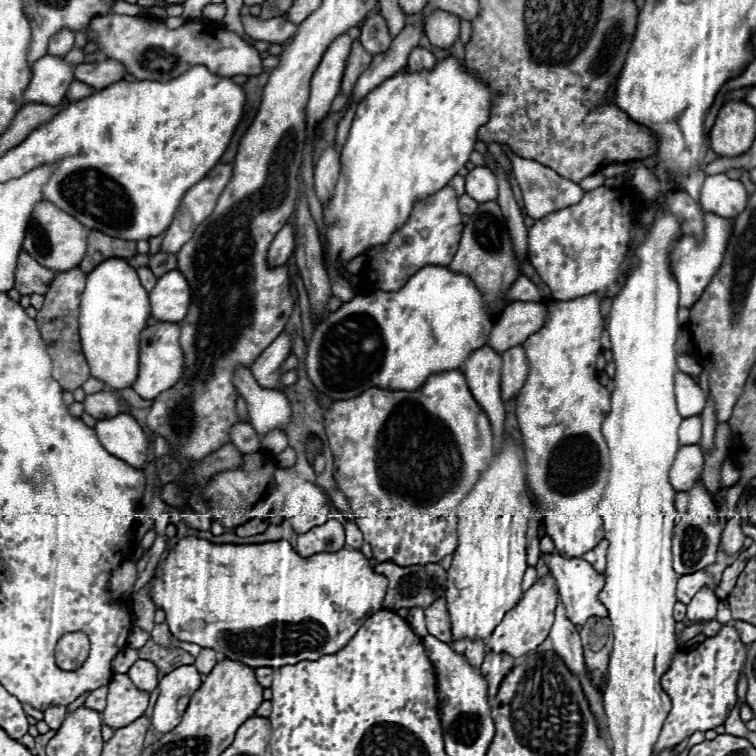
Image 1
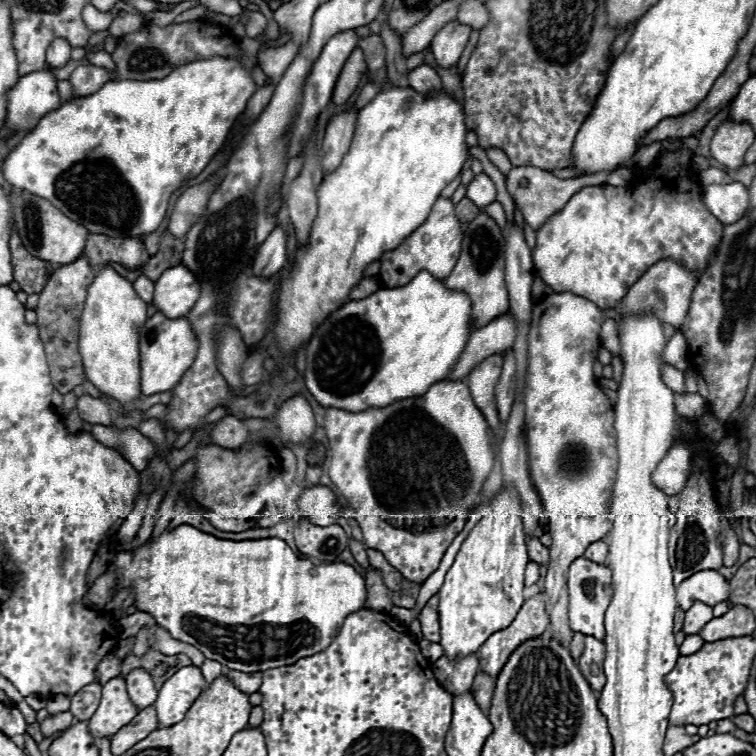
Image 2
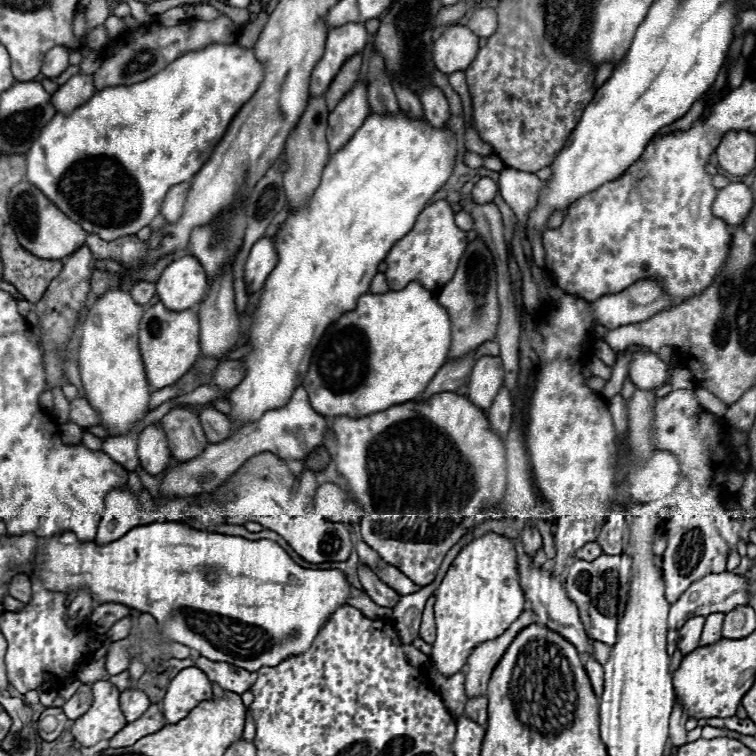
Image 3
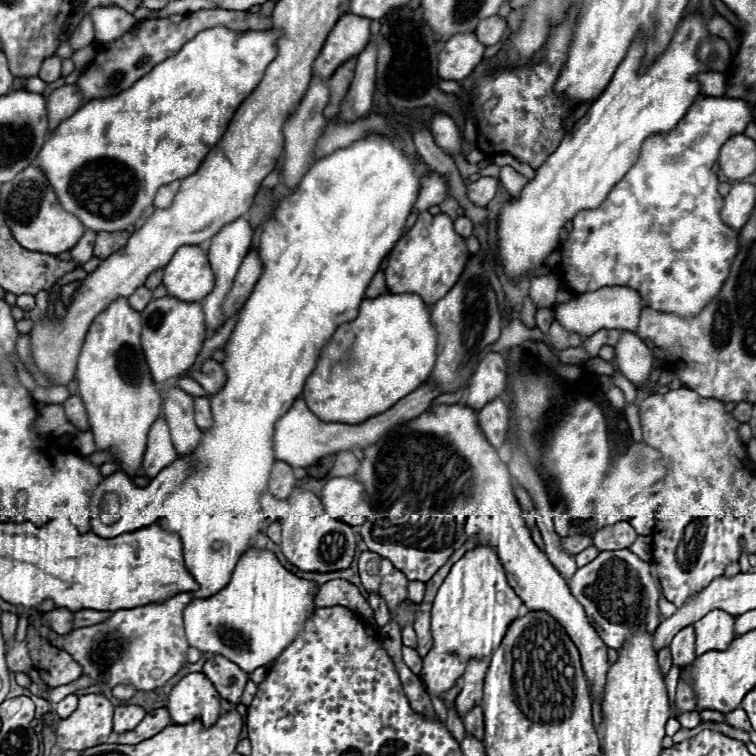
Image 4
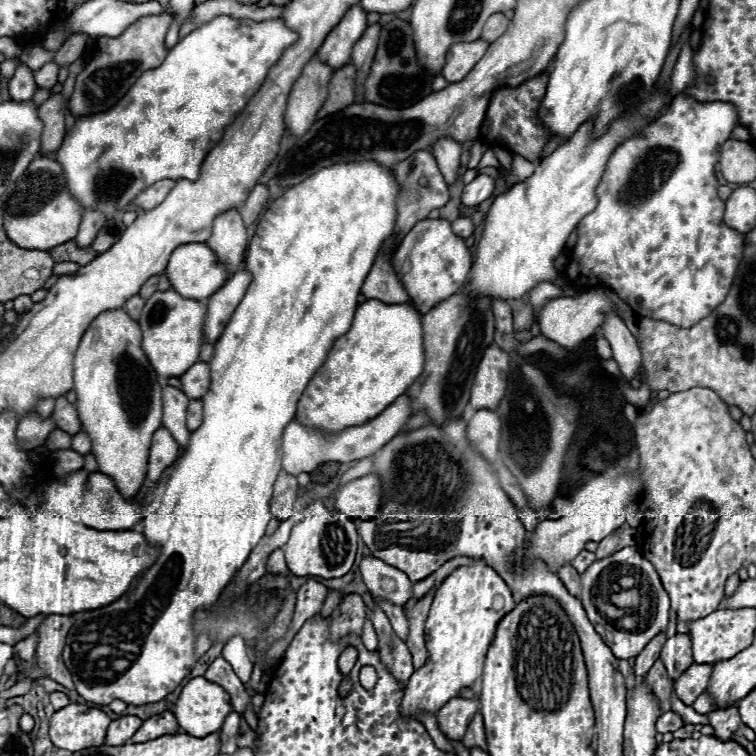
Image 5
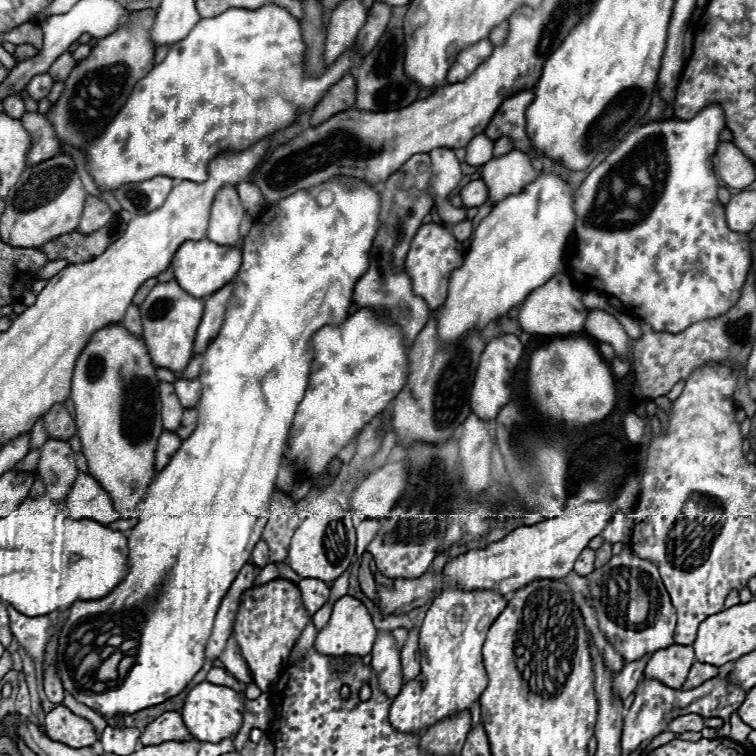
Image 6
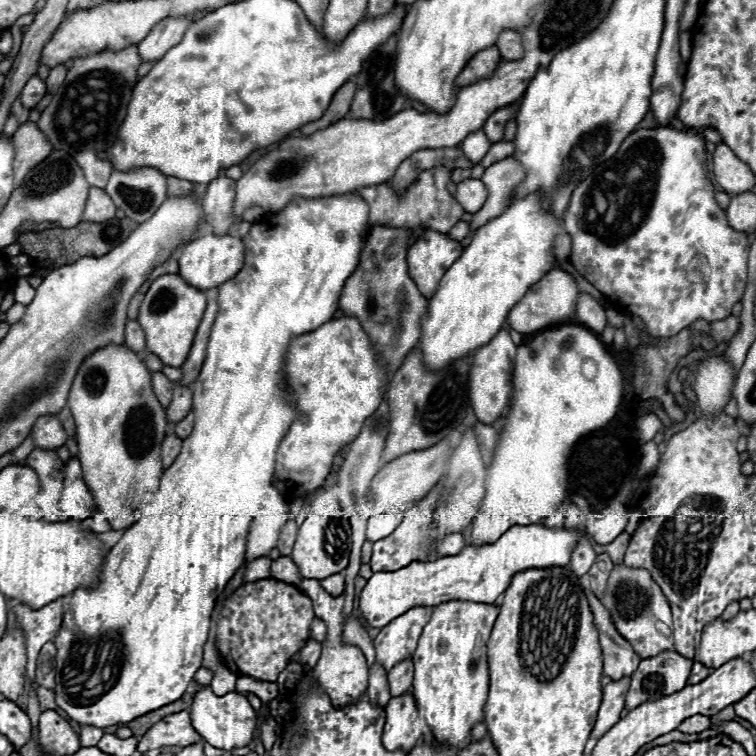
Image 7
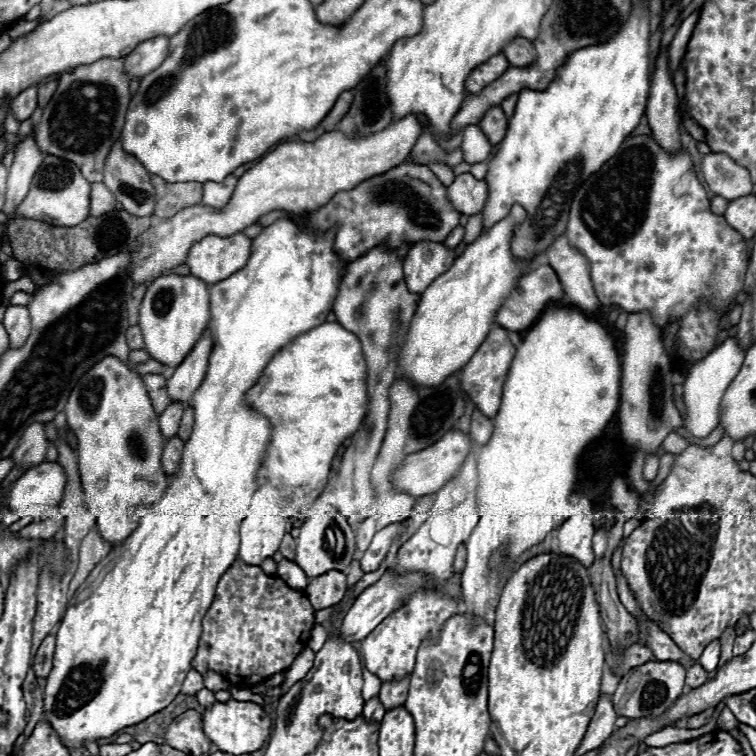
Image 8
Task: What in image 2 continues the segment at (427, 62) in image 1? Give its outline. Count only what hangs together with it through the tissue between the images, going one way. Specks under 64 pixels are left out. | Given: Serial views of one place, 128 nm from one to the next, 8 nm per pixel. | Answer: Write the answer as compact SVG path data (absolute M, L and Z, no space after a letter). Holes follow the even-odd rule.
M422 64L422 66L414 68L414 70L408 74L408 84L410 84L416 92L420 92L420 94L424 94L424 96L428 96L428 94L434 92L434 90L442 90L442 82L440 82L438 74L436 74L428 64Z

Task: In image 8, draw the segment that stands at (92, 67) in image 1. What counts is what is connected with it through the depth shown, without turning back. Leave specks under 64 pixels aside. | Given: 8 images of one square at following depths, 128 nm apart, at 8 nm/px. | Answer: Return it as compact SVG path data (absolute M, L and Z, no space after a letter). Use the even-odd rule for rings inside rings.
M26 136L22 142L18 142L14 146L14 154L16 156L14 156L14 162L8 172L6 202L2 208L2 214L6 214L6 216L12 214L22 204L26 194L30 192L30 184L32 184L36 170L40 168L42 160L44 160L44 154L38 150L32 136Z

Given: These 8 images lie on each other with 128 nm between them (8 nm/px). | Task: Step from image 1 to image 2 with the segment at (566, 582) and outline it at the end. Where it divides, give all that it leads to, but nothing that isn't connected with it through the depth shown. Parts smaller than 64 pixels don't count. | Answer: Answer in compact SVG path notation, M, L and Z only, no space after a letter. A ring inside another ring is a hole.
M526 536L526 548L528 548L528 556L530 560L538 562L538 564L548 564L548 548L536 538L536 536ZM586 558L576 560L580 562L580 576L576 566L574 570L570 570L570 580L568 580L568 588L570 588L570 602L568 602L568 620L570 620L570 628L574 632L580 632L584 636L594 636L598 640L602 640L606 636L604 632L604 612L612 600L612 592L610 592L610 582L612 582L612 570L604 564L598 562L590 562ZM576 586L576 590L574 590Z

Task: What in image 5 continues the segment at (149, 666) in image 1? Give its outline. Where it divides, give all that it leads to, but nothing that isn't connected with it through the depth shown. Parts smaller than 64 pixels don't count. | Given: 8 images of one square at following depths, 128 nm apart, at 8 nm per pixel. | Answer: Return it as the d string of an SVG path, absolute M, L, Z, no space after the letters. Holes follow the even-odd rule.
M120 716L118 720L112 720L106 732L106 744L108 746L128 744L140 726L142 726L142 720L136 716Z

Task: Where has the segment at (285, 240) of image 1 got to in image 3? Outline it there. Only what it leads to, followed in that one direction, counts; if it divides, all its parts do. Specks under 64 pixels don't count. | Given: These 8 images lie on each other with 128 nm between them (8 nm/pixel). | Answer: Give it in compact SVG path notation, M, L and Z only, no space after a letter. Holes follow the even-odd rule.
M260 238L244 264L244 282L246 282L246 292L254 294L264 286L264 280L276 266L276 252L274 252L274 242L272 238Z

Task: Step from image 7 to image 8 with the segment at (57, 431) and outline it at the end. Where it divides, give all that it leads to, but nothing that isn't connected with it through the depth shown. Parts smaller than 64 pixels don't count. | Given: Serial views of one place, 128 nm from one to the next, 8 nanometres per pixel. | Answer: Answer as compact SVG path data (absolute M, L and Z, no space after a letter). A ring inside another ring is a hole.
M32 424L26 428L24 436L20 438L10 458L16 468L30 470L32 466L38 466L40 462L44 462L46 448L48 448L48 438L44 434L44 424Z

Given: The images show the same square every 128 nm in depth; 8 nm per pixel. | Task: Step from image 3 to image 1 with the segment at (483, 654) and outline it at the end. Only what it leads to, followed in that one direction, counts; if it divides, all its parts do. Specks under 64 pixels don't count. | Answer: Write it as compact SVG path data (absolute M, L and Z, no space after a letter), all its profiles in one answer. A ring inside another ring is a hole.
M548 574L546 578L538 580L524 594L524 598L518 602L518 606L512 612L508 612L504 616L504 620L496 626L496 630L492 632L492 636L486 644L486 652L496 652L496 654L504 652L512 658L520 658L526 652L534 650L548 638L548 632L550 632L550 626L554 620L554 608L556 608L556 586L554 586L552 574Z

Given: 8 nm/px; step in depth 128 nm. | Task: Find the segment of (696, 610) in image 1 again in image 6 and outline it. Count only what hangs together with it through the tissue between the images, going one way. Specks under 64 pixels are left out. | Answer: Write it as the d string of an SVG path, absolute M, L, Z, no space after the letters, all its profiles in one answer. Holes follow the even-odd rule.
M672 644L668 648L656 650L648 660L642 680L658 680L668 688L680 690L688 672L694 664L694 650L692 646Z

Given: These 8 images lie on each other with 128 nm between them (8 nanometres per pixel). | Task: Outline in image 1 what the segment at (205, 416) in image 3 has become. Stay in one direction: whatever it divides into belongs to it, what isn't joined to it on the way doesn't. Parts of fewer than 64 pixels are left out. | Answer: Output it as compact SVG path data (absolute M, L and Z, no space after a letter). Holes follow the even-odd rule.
M238 422L230 428L230 444L234 444L242 454L260 450L258 434L248 422Z

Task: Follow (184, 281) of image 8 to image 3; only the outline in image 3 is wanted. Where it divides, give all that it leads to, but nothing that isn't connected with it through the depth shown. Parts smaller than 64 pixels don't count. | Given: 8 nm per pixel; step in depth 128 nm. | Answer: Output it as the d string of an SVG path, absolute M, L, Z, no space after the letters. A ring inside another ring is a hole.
M162 302L150 306L140 322L140 352L146 376L152 388L164 388L178 382L200 356L198 314L192 310L168 310Z

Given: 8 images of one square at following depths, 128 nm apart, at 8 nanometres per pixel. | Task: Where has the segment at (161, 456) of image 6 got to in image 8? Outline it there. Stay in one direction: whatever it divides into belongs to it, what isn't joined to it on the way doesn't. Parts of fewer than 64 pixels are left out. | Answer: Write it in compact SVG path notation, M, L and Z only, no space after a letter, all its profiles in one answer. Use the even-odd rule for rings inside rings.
M174 436L172 440L166 442L164 452L162 452L162 468L168 476L176 474L180 462L182 462L182 450L184 450L184 442L178 436Z

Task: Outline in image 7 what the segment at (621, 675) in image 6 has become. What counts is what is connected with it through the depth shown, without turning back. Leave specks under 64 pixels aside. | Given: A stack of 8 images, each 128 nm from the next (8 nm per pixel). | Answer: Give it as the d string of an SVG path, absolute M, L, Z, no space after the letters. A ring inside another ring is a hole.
M628 676L604 686L598 720L590 734L592 738L598 740L600 736L604 736L604 732L608 732L608 728L612 728L612 724L616 724L620 720L620 714L624 710L624 692L626 690L628 690Z

